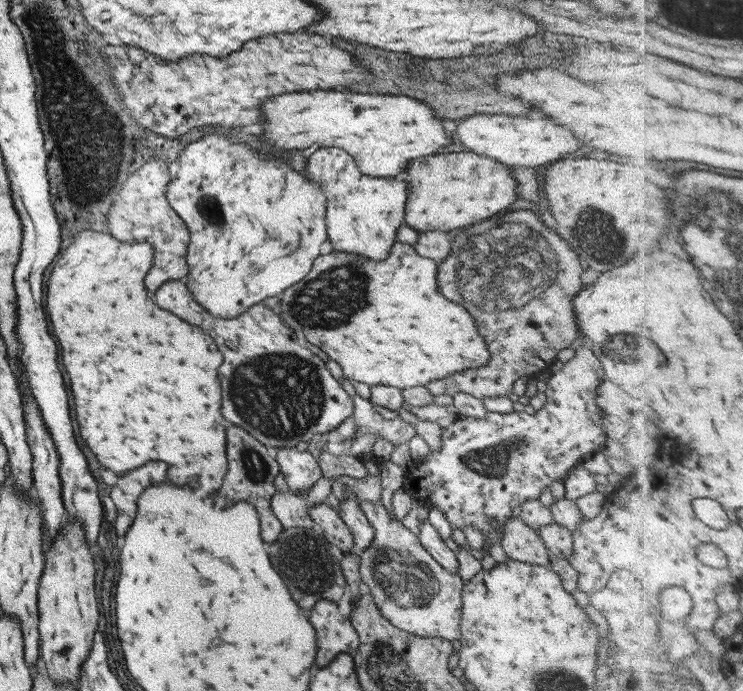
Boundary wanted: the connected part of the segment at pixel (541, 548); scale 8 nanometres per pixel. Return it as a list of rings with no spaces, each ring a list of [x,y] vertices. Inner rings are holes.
[[[518,517],[510,518],[504,524],[501,544],[512,560],[538,566],[549,566],[549,553],[543,539]]]

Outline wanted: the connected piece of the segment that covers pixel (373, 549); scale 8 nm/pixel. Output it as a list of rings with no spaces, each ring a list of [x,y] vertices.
[[[356,495],[354,498],[358,501],[358,506],[360,506],[360,510],[362,510],[362,513],[366,516],[366,518],[368,518],[370,525],[374,527],[374,531],[376,531],[374,532],[372,544],[370,544],[368,548],[360,551],[358,553],[358,557],[362,584],[364,585],[366,591],[373,596],[380,614],[386,618],[386,620],[389,620],[394,626],[397,626],[400,630],[408,632],[409,634],[414,634],[425,638],[442,638],[449,641],[462,638],[462,635],[460,635],[461,631],[459,622],[461,617],[461,590],[463,589],[463,580],[460,578],[460,575],[458,573],[444,570],[444,568],[442,568],[442,566],[434,560],[434,557],[421,545],[419,538],[410,532],[408,528],[405,528],[400,521],[394,520],[394,518],[388,514],[384,504],[382,504],[382,500],[379,500],[377,503],[370,503],[360,500]]]

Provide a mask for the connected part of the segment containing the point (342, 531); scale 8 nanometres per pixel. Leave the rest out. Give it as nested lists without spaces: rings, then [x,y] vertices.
[[[320,503],[310,506],[308,515],[315,522],[316,528],[326,537],[326,540],[342,550],[342,554],[356,548],[352,531],[350,531],[346,522],[342,521],[338,512],[328,504]]]

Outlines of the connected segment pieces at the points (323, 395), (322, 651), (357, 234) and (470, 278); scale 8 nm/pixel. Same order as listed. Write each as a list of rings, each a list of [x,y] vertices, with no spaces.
[[[178,280],[164,282],[154,294],[154,302],[160,308],[180,316],[182,320],[202,328],[214,338],[220,352],[224,354],[224,362],[220,366],[224,418],[249,432],[272,451],[280,447],[296,447],[302,441],[310,442],[315,434],[320,435],[336,429],[345,418],[353,414],[353,398],[342,389],[341,383],[332,376],[325,362],[309,349],[302,347],[294,330],[286,326],[280,316],[263,303],[251,306],[238,315],[238,318],[212,318],[212,314],[208,314],[200,304],[192,300],[186,284]]]
[[[319,600],[308,612],[308,618],[316,631],[316,669],[328,666],[337,654],[353,654],[358,648],[359,635],[351,620],[340,614],[335,601]]]
[[[336,148],[316,150],[308,158],[306,174],[308,172],[312,180],[318,180],[326,196],[326,226],[334,250],[360,254],[370,260],[385,259],[390,246],[396,242],[396,230],[404,224],[408,184],[394,178],[364,176],[354,164],[354,158]]]
[[[529,210],[496,213],[456,230],[452,235],[454,240],[449,255],[437,263],[438,288],[448,300],[464,306],[470,316],[474,316],[476,328],[486,340],[490,358],[484,366],[461,370],[442,380],[428,382],[425,387],[433,396],[453,396],[457,392],[464,392],[479,399],[508,397],[513,393],[512,385],[516,380],[524,376],[538,377],[543,371],[549,370],[557,360],[558,352],[570,347],[574,340],[582,336],[578,331],[573,298],[584,287],[580,279],[583,263],[568,242]]]

